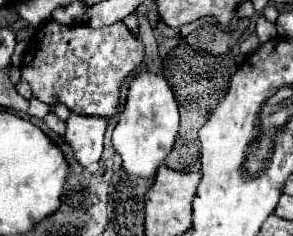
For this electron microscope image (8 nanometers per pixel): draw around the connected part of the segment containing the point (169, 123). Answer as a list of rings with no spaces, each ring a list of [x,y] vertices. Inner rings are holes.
[[[141,72],[141,74],[137,74],[129,82],[129,92],[127,92],[125,108],[121,112],[119,124],[113,130],[113,146],[115,146],[117,154],[123,158],[125,172],[131,174],[131,176],[153,176],[155,170],[157,170],[157,166],[171,152],[171,148],[175,144],[177,130],[179,130],[179,110],[177,110],[177,102],[175,102],[173,90],[167,84],[167,80],[161,74],[153,74],[153,72]]]

